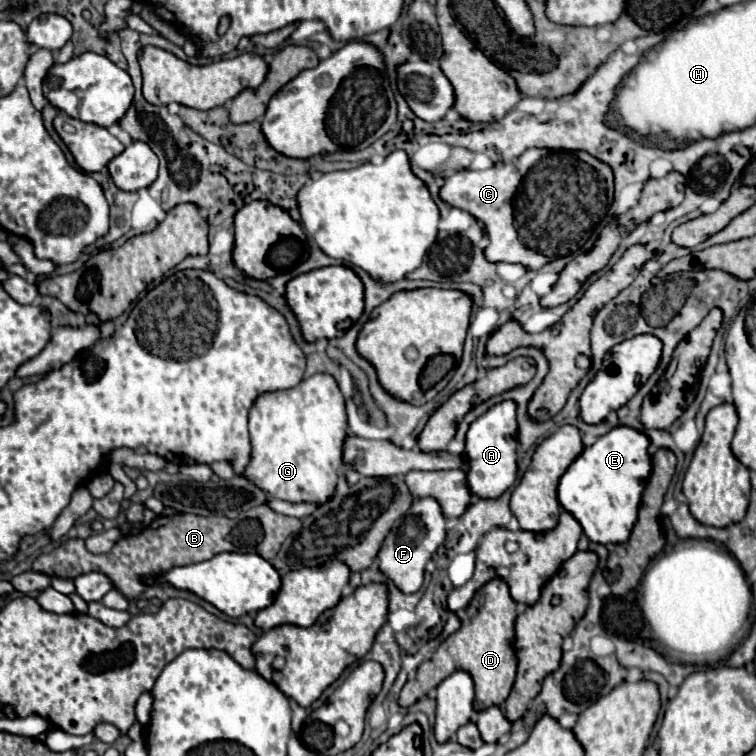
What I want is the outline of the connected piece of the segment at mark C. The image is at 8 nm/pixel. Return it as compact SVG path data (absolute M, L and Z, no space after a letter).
M530 148L512 164L496 164L488 170L460 170L446 178L440 190L442 200L454 208L470 212L474 218L486 224L490 244L484 254L490 262L514 262L526 266L528 270L540 270L544 264L548 264L548 256L540 256L540 252L532 252L532 248L524 248L524 244L520 244L520 236L516 236L516 224L512 224L516 192L520 192L524 176L528 176L528 172L536 168L536 164L544 164L544 156L548 156L548 148Z

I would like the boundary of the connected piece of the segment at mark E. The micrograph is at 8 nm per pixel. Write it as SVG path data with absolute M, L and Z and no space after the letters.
M616 426L600 436L594 446L574 460L574 464L560 478L558 500L580 522L584 534L600 544L618 544L630 538L632 526L638 518L644 484L652 472L648 454L650 438L628 426Z

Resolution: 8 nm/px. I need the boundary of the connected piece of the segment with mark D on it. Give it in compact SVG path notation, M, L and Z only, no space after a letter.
M492 578L486 586L482 586L476 596L472 598L470 606L466 608L466 618L462 620L460 630L450 634L438 648L436 652L418 666L416 678L408 680L400 692L398 704L402 708L412 706L420 698L428 696L432 688L436 688L438 682L448 678L454 670L466 670L474 684L476 684L476 700L474 708L486 710L494 704L502 704L516 678L516 654L512 650L514 642L514 630L512 624L516 620L516 602L512 600L508 592L508 584L502 578Z

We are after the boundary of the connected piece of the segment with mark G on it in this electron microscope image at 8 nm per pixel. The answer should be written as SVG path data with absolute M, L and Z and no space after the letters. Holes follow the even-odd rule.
M312 374L304 378L296 388L288 388L284 392L264 392L264 396L256 398L256 404L252 404L248 414L248 432L250 432L250 462L244 468L242 476L256 484L262 492L266 492L270 498L286 500L286 502L310 502L310 504L326 504L336 494L338 484L338 468L342 466L342 446L346 440L346 404L340 386L330 374ZM332 420L332 430L320 430L320 432L332 432L330 436L306 436L304 424L310 426L326 426Z

